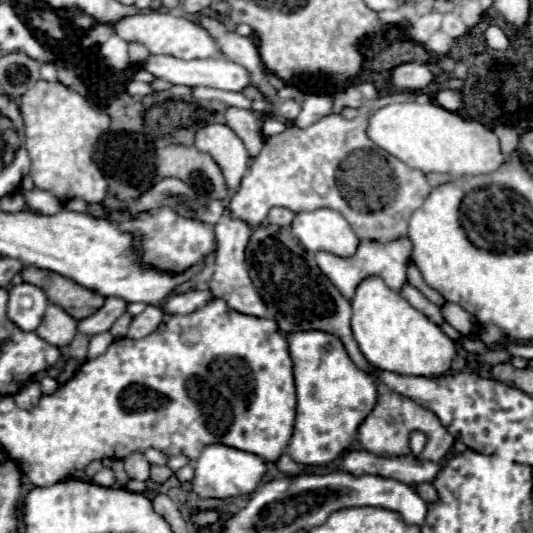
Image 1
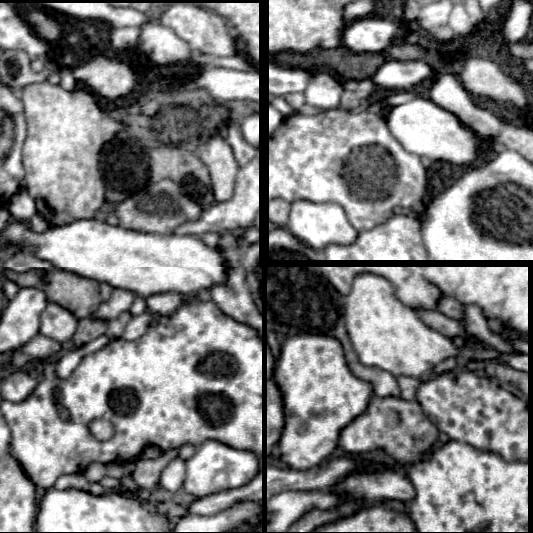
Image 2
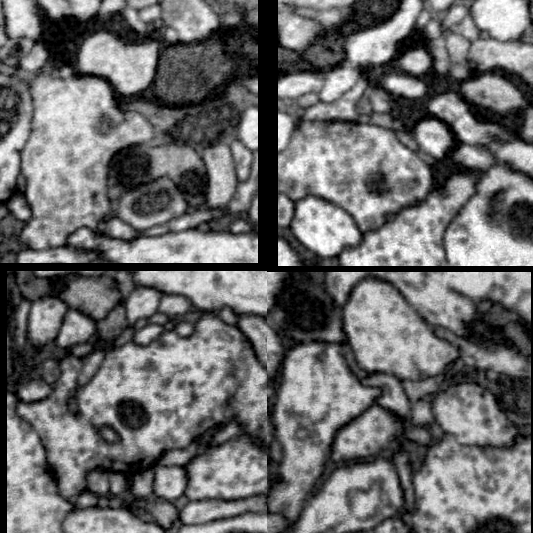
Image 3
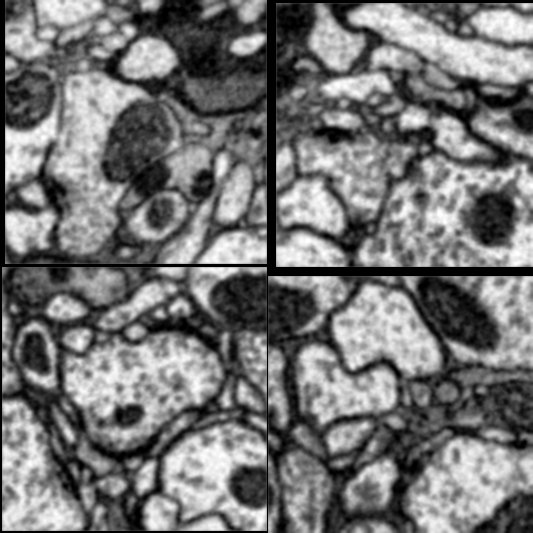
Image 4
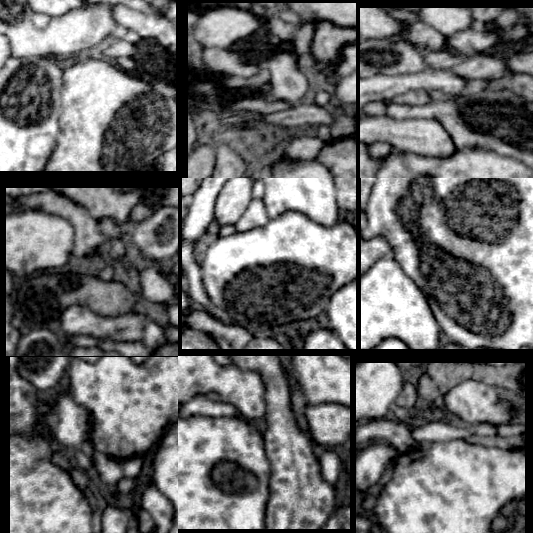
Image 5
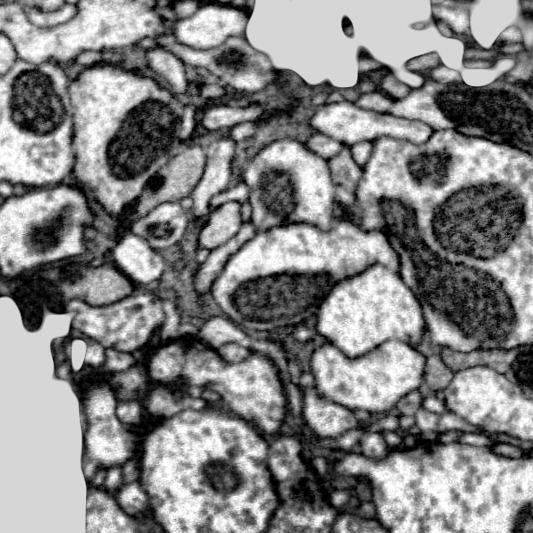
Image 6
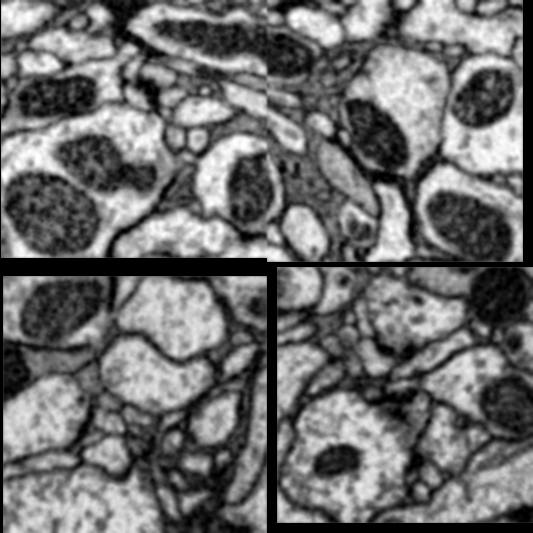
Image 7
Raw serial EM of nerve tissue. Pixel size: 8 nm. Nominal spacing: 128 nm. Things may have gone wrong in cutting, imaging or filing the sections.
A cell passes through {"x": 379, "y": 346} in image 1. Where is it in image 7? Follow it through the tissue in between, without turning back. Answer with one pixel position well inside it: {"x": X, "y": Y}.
{"x": 183, "y": 319}

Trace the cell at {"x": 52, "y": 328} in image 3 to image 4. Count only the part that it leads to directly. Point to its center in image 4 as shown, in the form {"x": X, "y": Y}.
{"x": 62, "y": 308}

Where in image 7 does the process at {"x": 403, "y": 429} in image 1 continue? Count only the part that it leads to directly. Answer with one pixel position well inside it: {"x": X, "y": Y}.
{"x": 211, "y": 426}

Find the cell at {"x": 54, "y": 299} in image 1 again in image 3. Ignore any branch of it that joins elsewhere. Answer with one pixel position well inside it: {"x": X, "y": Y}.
{"x": 97, "y": 297}

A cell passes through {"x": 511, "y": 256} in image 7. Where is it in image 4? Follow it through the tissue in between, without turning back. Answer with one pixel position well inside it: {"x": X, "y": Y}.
{"x": 27, "y": 232}

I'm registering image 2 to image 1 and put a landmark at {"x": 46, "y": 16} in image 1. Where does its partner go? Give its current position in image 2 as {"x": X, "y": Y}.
{"x": 38, "y": 18}

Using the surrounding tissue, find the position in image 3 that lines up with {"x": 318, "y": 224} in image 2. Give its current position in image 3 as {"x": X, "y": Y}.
{"x": 327, "y": 230}

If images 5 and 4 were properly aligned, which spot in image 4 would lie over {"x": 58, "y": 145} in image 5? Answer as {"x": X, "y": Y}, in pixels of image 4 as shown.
{"x": 65, "y": 149}

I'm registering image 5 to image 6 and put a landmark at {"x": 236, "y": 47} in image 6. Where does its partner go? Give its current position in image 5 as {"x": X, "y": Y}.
{"x": 245, "y": 49}

